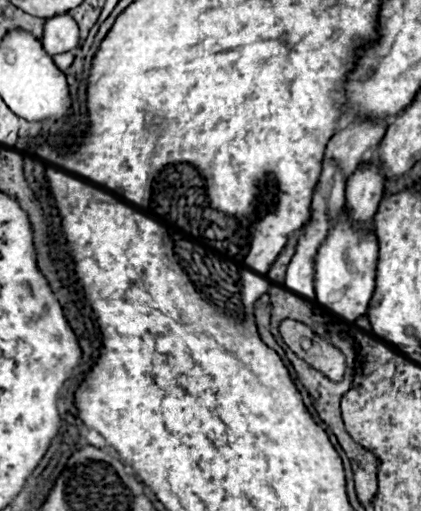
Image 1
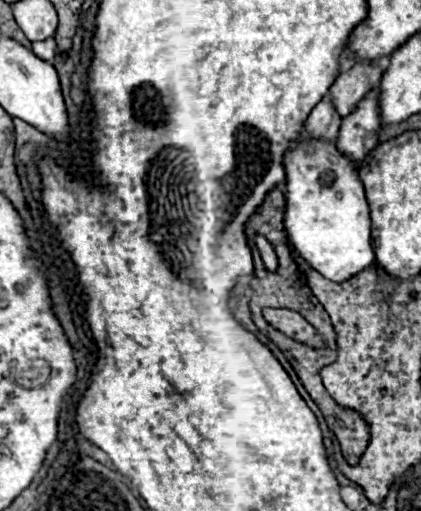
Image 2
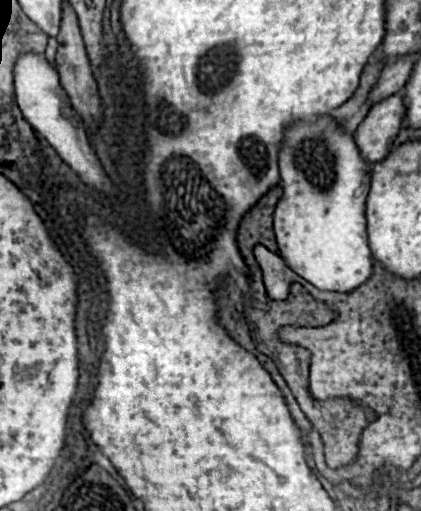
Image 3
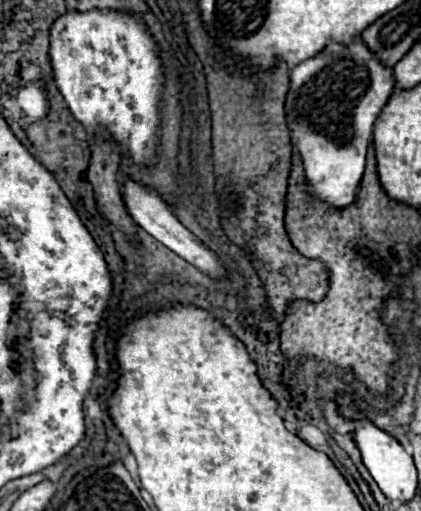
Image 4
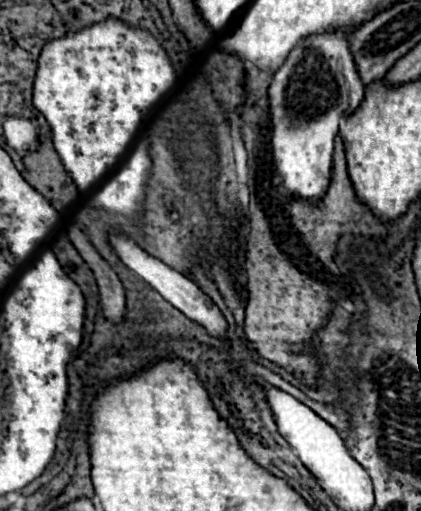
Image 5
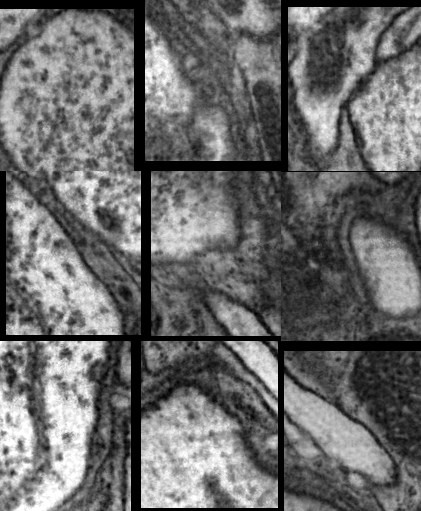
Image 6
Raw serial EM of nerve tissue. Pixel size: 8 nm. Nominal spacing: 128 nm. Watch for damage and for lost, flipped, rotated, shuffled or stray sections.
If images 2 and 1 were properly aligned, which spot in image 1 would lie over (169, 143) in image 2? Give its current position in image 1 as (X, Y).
(181, 161)

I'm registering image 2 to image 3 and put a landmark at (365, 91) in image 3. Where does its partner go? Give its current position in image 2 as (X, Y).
(355, 69)

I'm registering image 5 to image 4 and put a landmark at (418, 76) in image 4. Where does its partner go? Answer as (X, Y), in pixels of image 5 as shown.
(387, 105)

